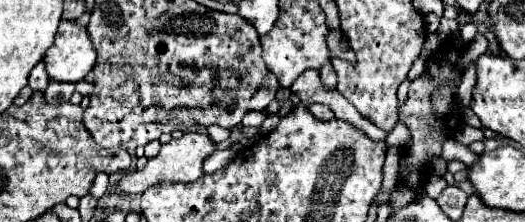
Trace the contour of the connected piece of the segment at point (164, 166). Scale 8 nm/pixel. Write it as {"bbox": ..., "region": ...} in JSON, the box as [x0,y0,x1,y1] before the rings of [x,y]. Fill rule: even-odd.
{"bbox":[119,133,215,193],"region":[[[183,133],[183,137],[179,139],[171,139],[169,143],[165,143],[159,151],[159,155],[155,159],[149,159],[145,163],[143,169],[137,171],[129,171],[123,175],[123,179],[119,181],[119,187],[123,193],[143,193],[145,189],[149,189],[151,185],[157,185],[159,181],[197,181],[203,171],[201,165],[203,161],[215,151],[215,143],[209,139],[209,135],[201,135],[201,133]]]}

